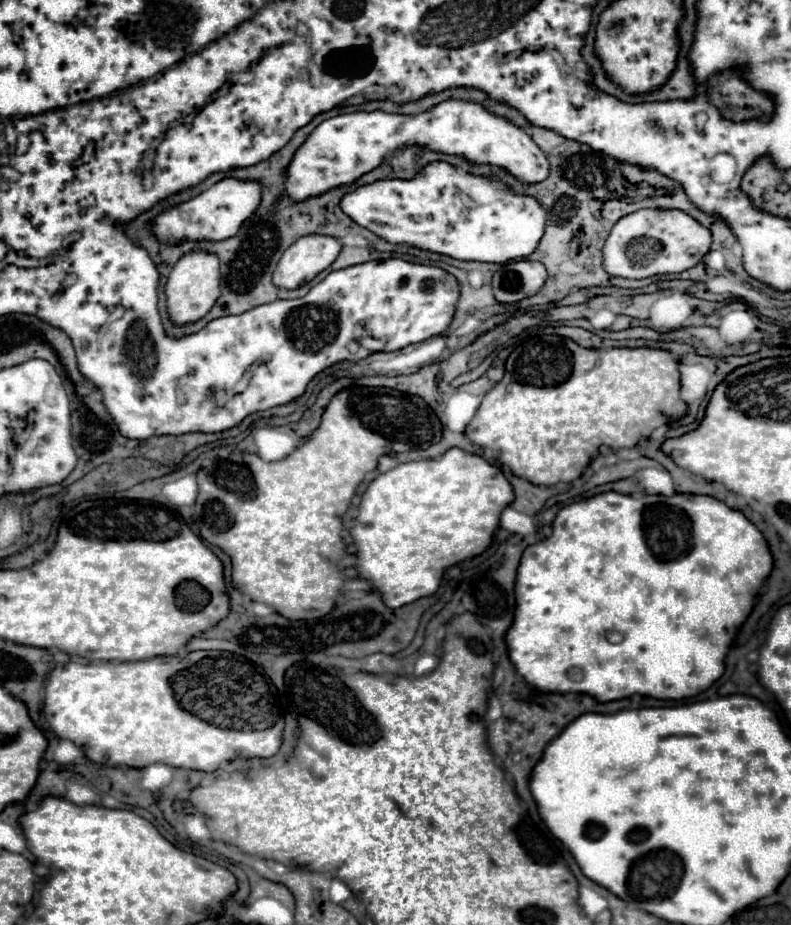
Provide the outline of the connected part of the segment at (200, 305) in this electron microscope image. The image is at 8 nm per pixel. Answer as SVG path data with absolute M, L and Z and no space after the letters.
M192 251L188 255L182 255L172 273L168 275L166 283L166 299L168 299L168 313L174 323L184 325L198 321L204 317L212 305L216 303L220 295L220 261L218 255L206 253L206 251Z

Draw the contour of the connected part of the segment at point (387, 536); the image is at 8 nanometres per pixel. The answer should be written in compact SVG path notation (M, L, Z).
M448 449L436 459L398 463L386 473L378 473L362 493L358 515L350 527L356 547L354 569L362 579L372 583L374 591L380 593L390 609L428 597L438 589L444 569L482 553L490 545L500 513L512 501L514 493L502 471L462 449Z

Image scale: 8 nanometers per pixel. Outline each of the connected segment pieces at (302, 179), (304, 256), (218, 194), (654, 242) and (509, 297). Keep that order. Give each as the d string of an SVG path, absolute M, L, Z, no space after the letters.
M446 99L414 117L386 111L354 111L322 121L296 151L286 172L285 190L292 201L302 201L332 187L352 183L360 175L378 167L388 153L396 151L396 147L406 147L408 143L420 143L432 151L448 155L464 155L472 163L504 167L524 183L538 183L548 177L532 175L532 159L546 159L546 155L524 129L510 123L506 117L490 113L480 103Z
M304 235L296 243L292 243L276 271L274 271L274 285L282 289L298 289L304 283L312 281L320 271L330 267L338 257L342 245L336 237L328 235Z
M224 179L212 185L206 193L168 209L152 220L156 238L163 243L180 243L182 241L221 241L238 233L242 223L250 218L260 205L260 183L256 181L238 181Z
M640 209L622 217L602 249L604 269L626 279L644 279L660 273L682 273L710 251L712 233L694 217L676 209Z
M510 261L494 273L492 289L500 303L518 303L536 295L546 281L546 267L540 261Z

